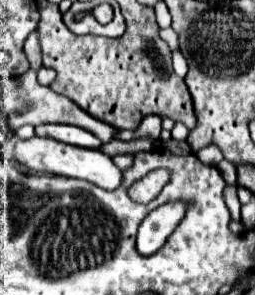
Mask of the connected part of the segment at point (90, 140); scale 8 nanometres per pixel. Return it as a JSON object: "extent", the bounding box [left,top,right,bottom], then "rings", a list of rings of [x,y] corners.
{"extent":[35,125,103,149],"rings":[[[39,125],[35,127],[35,133],[39,137],[51,137],[61,143],[77,145],[77,147],[89,147],[89,149],[99,149],[103,141],[95,137],[91,131],[75,127],[75,125]]]}

